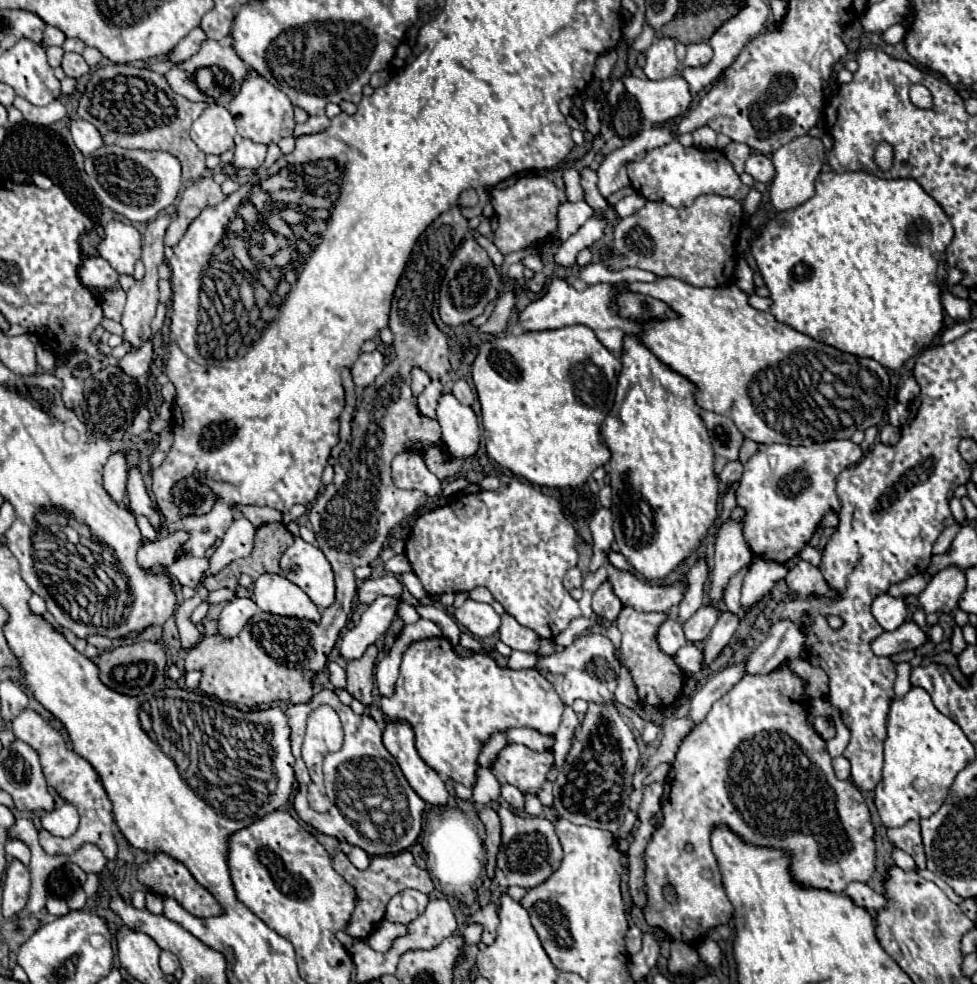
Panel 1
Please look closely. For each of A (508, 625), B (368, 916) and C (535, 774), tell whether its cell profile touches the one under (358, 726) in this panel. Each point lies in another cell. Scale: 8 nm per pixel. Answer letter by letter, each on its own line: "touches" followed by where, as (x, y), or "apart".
A: apart
B: touches (390, 853)
C: apart

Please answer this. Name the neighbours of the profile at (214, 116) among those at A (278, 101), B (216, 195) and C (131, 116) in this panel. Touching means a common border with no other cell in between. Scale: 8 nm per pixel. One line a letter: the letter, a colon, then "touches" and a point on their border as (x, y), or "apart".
A: touches (233, 121)
B: apart
C: touches (191, 136)

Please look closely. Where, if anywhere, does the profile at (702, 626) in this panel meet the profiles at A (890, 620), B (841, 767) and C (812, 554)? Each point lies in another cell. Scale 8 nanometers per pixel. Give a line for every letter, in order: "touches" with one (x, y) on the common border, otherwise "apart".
A: apart
B: apart
C: apart

